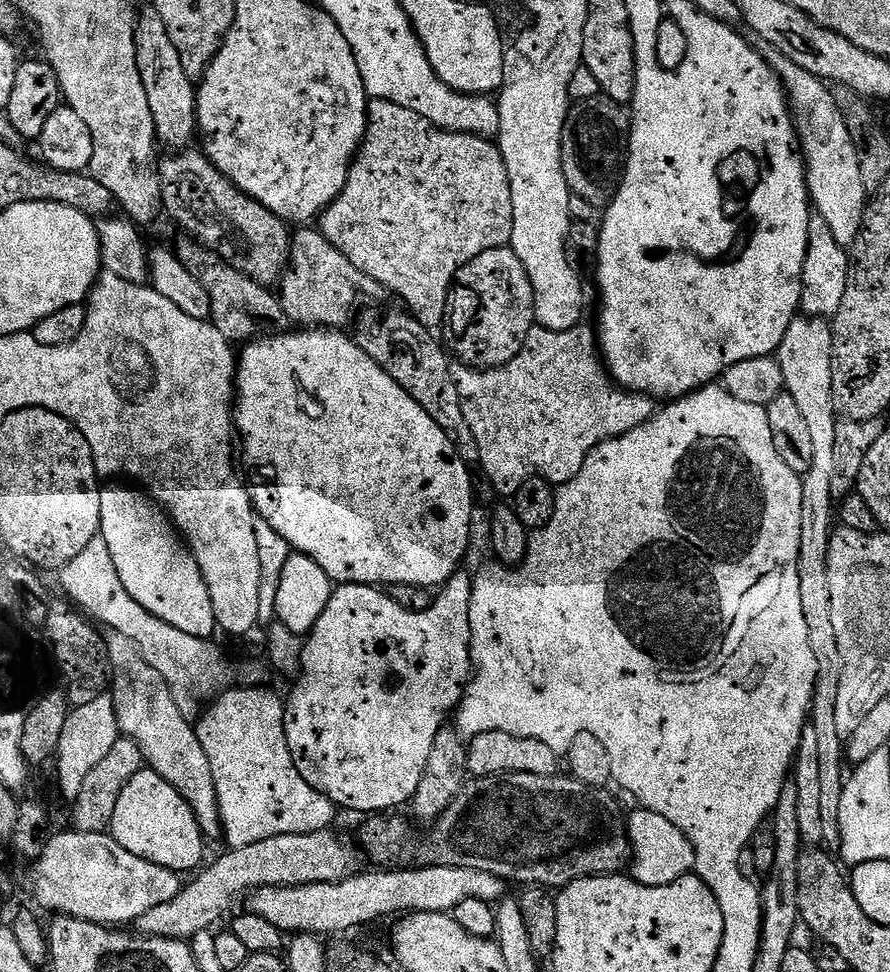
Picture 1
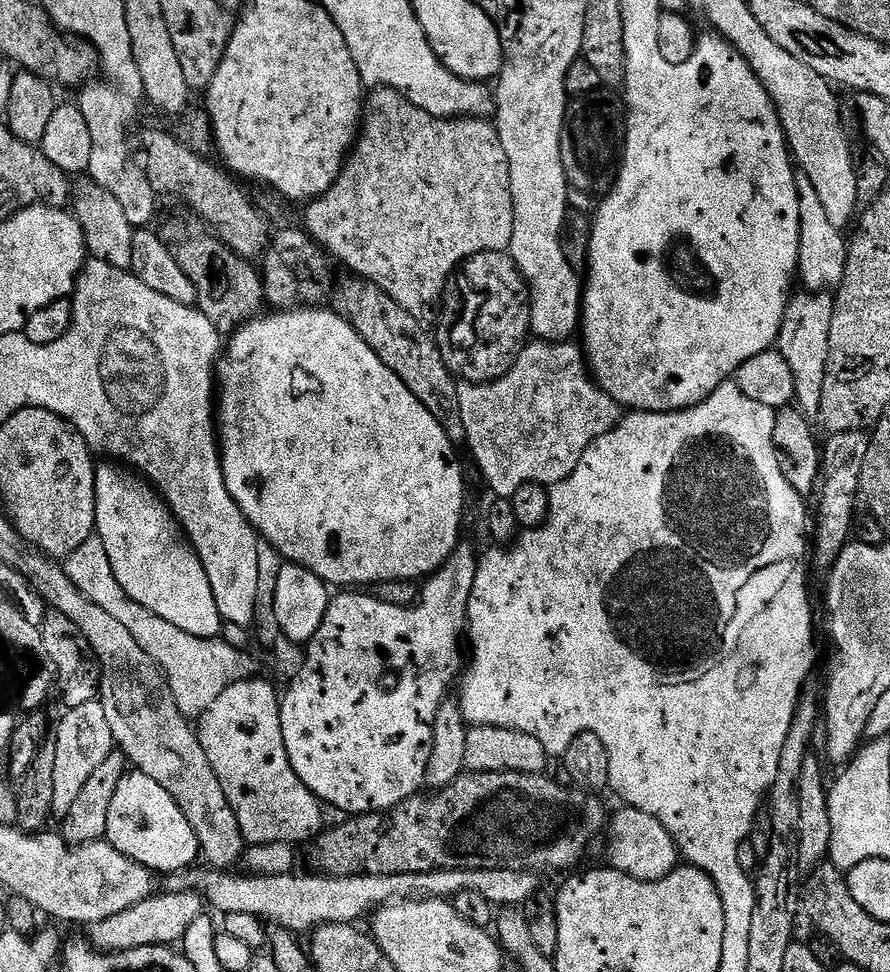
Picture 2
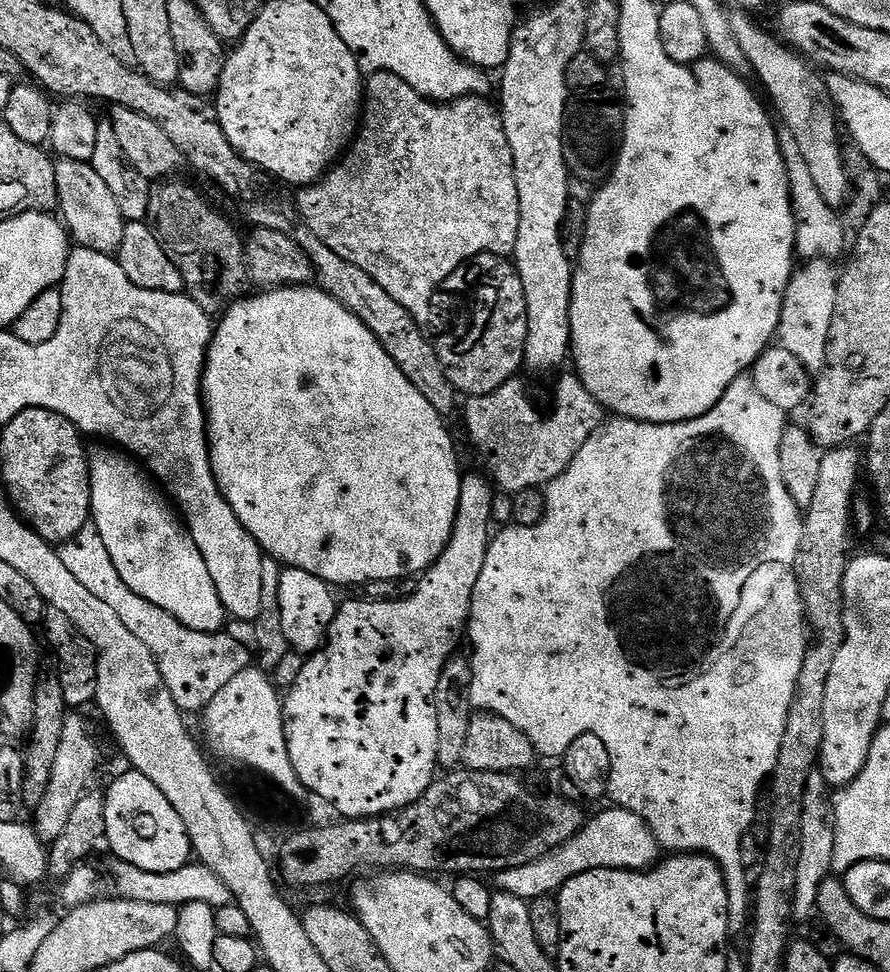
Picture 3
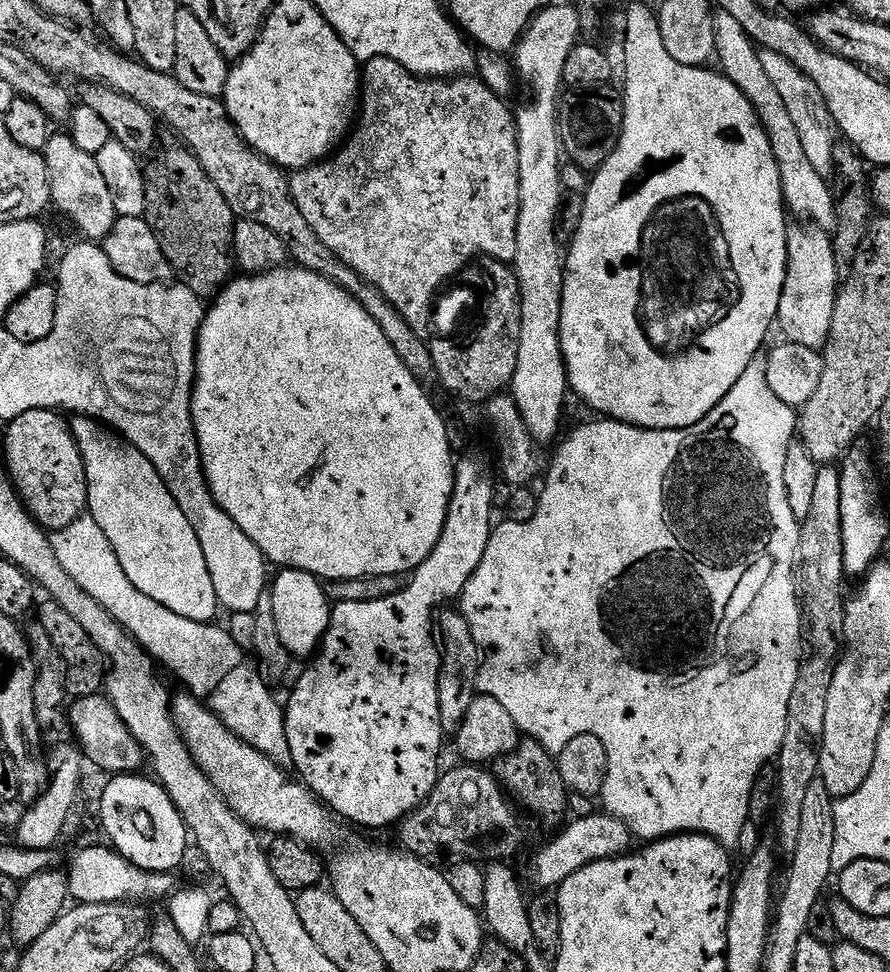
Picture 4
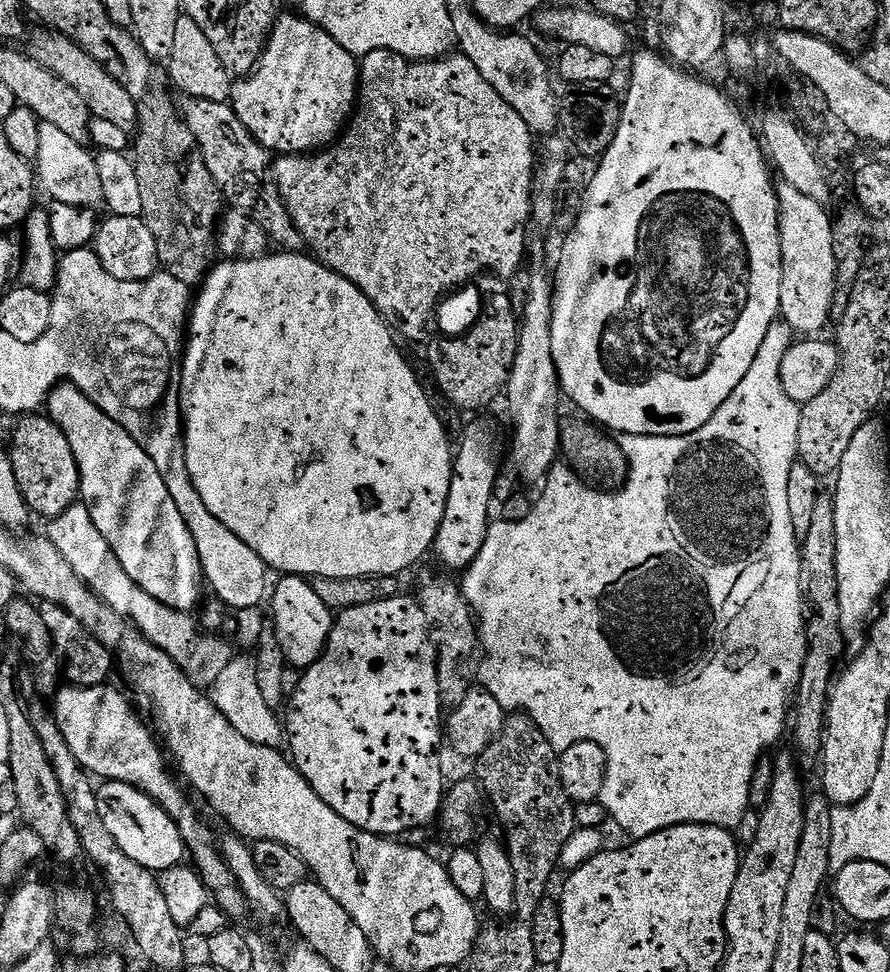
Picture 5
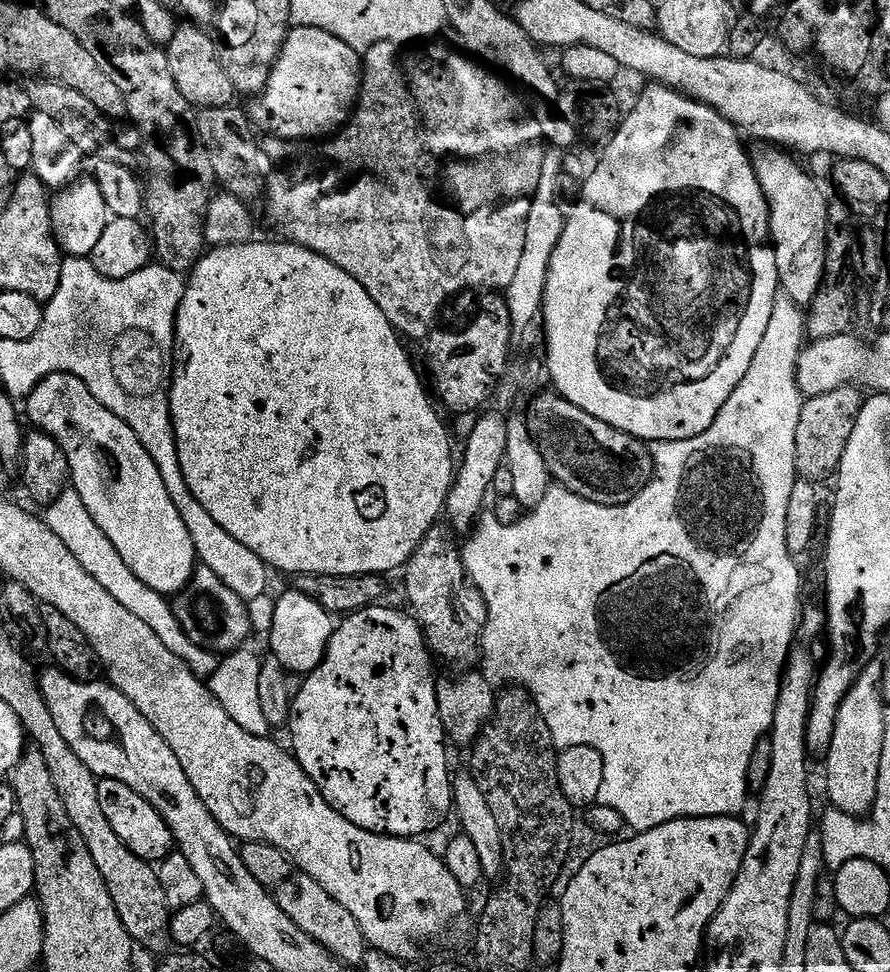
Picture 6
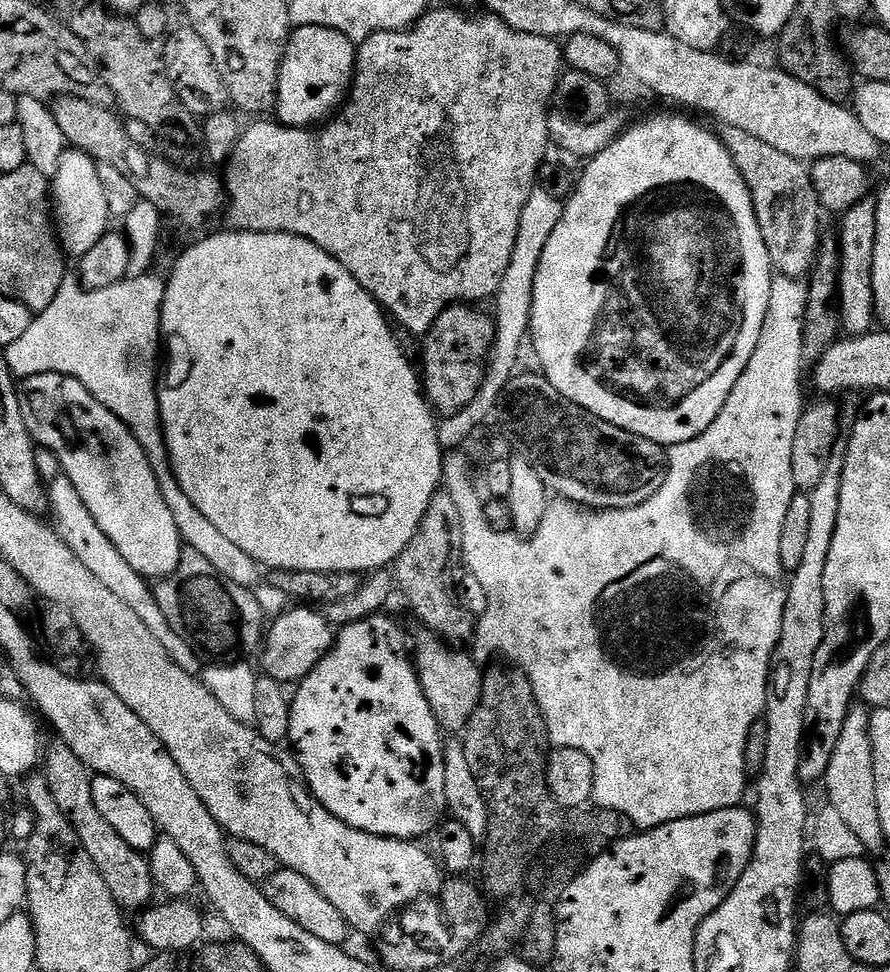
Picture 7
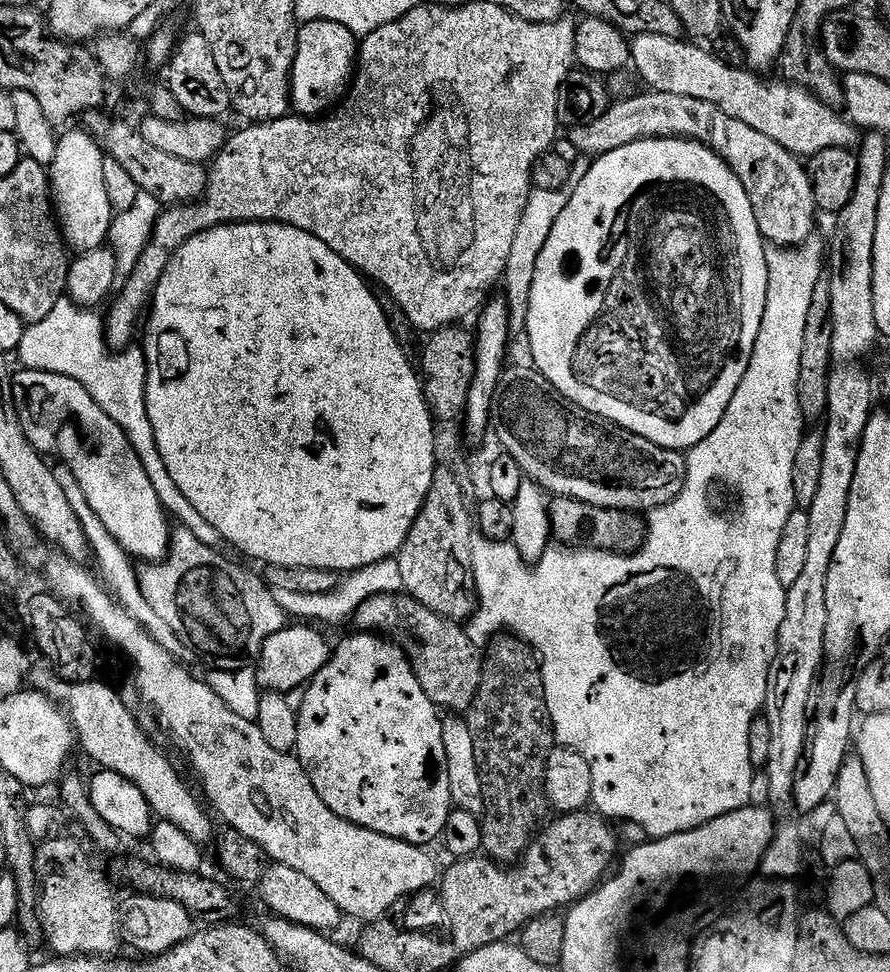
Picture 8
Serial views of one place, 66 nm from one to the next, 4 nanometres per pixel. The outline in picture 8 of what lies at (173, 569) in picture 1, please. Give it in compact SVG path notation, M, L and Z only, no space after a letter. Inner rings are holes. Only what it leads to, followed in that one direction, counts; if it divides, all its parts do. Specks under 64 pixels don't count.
M17 371L12 377L12 393L14 406L18 410L18 418L22 422L22 430L30 442L45 458L57 456L60 462L72 462L76 455L84 456L84 472L82 483L86 502L102 518L102 526L114 534L114 538L129 556L140 562L159 562L170 551L170 525L162 502L158 502L158 493L150 482L146 470L142 470L140 455L130 446L128 435L90 398L90 394L82 386L82 382L74 382L74 378L66 378L53 372Z

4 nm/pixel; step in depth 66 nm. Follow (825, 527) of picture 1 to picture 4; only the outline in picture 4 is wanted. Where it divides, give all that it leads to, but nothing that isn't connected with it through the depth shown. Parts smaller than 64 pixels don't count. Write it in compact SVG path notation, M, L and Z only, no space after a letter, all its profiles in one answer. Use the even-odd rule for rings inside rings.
M807 222L789 227L788 273L776 315L778 328L784 331L783 339L787 343L823 349L828 343L830 322L834 318L836 293L841 280L842 272L836 267L831 235L825 229Z

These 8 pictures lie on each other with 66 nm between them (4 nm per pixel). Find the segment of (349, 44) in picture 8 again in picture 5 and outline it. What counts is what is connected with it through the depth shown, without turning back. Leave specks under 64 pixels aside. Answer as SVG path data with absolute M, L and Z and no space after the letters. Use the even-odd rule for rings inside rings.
M299 14L291 15L292 16L281 15L279 19L277 19L256 67L253 68L247 76L237 79L235 83L233 83L230 103L232 109L238 114L238 118L242 118L242 126L246 126L246 130L250 130L250 134L254 134L254 138L263 148L267 148L269 153L311 154L317 150L323 149L325 146L331 145L333 141L345 131L346 125L349 123L350 117L353 115L354 109L358 103L360 70L357 57L350 55L346 50L342 50L342 46L338 46L338 42L334 42L334 38L330 38L330 34L326 34L326 30L322 30L317 24L312 24Z

